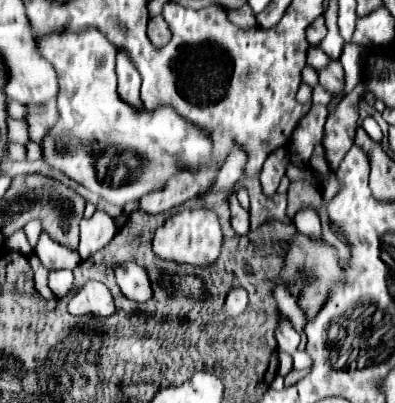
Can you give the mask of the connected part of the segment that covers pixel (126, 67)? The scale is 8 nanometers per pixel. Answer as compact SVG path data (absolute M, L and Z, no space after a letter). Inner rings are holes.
M118 51L116 57L116 75L118 75L118 95L126 103L132 103L134 107L142 107L140 101L140 75L128 55L124 51Z

